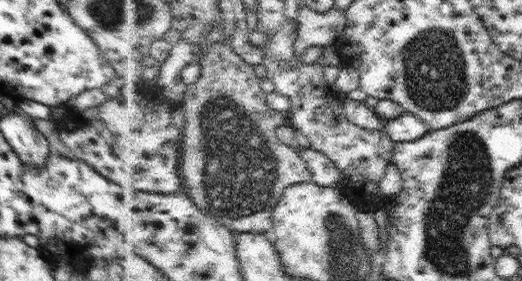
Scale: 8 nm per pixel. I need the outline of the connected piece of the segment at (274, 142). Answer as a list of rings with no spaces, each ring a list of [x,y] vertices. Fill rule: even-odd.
[[[221,16],[213,32],[207,34],[207,40],[198,45],[202,54],[197,57],[197,62],[202,67],[202,74],[195,84],[188,86],[187,99],[182,105],[187,119],[187,133],[183,140],[184,182],[199,208],[204,213],[217,216],[236,234],[267,234],[275,227],[275,209],[287,188],[313,181],[314,174],[302,150],[281,142],[277,136],[278,127],[290,123],[287,112],[281,113],[269,106],[268,93],[257,74],[257,67],[240,56],[231,47],[231,42],[223,40],[223,37],[227,37],[227,20]]]

